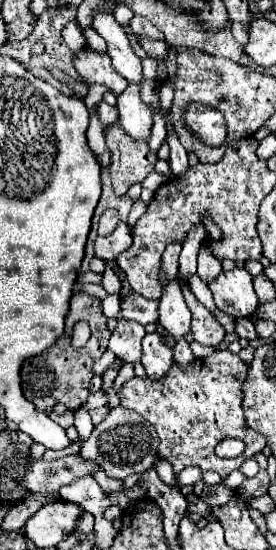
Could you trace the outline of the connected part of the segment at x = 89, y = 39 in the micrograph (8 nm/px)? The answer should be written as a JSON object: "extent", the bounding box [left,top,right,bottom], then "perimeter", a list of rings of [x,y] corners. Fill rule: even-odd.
{"extent":[84,27,106,53],"perimeter":[[[88,27],[88,29],[84,31],[84,37],[86,37],[86,43],[88,43],[94,51],[106,53],[106,43],[104,43],[104,39],[100,39],[100,35],[96,35],[96,31],[92,31],[92,27]]]}

